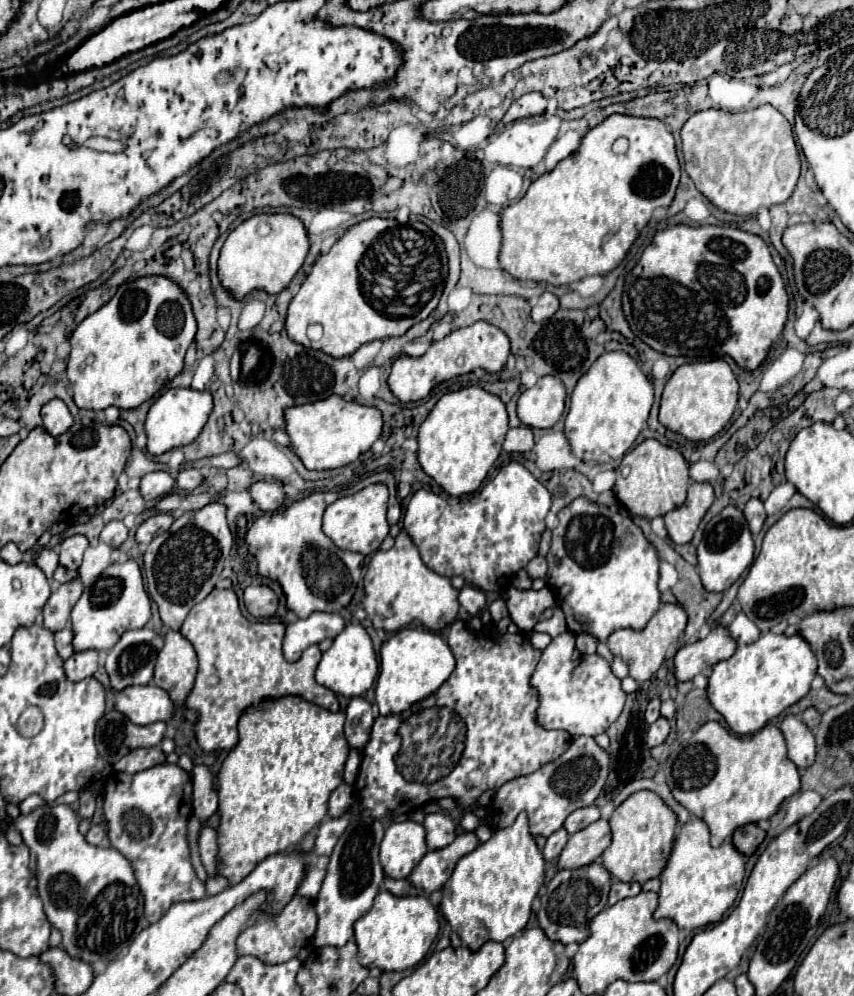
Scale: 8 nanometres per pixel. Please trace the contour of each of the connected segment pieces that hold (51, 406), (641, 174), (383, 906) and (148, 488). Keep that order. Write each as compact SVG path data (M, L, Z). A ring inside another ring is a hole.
M55 398L43 406L41 418L43 418L43 428L51 436L61 436L63 432L67 432L73 426L73 416L71 416L69 408L65 406L65 402L59 398Z
M623 114L609 116L585 134L577 152L561 160L553 172L539 176L519 202L507 206L501 212L501 268L517 280L535 282L549 280L549 276L571 276L575 280L593 274L605 276L623 262L641 228L649 224L653 210L659 206L669 206L673 202L680 176L681 167L675 154L673 134L661 120ZM617 138L629 140L629 150L625 154L613 154L611 144Z
M381 890L375 896L373 908L355 922L353 930L359 948L359 964L379 968L381 972L403 972L415 968L427 956L439 932L439 918L425 896L395 896Z
M151 472L141 478L141 496L145 500L159 500L167 496L175 486L175 478L169 472Z

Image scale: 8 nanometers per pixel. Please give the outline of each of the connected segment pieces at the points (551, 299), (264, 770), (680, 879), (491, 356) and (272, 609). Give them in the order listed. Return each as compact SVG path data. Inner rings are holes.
M543 292L531 310L531 318L535 322L543 322L543 320L549 320L557 310L559 310L559 298L551 292Z
M299 696L263 700L251 706L239 722L239 744L225 758L219 772L219 874L231 884L239 884L259 862L273 854L289 852L327 814L331 792L343 782L343 768L349 756L343 734L343 712L327 712Z
M691 818L685 826L679 828L667 868L659 876L661 890L655 920L671 918L679 928L687 930L715 924L733 906L743 884L743 878L745 878L743 854L735 852L735 846L731 842L725 842L719 848L711 848L707 824L703 824L703 820L699 818Z
M475 322L467 328L459 328L453 330L451 334L447 334L443 340L433 342L429 352L423 354L421 358L411 358L411 356L399 356L393 362L393 370L389 376L389 388L391 392L401 400L401 402L417 402L423 400L425 396L429 396L429 392L455 376L463 376L473 372L475 368L483 368L489 374L501 372L507 364L507 358L511 354L511 346L509 346L509 338L503 330L499 330L493 324L487 322Z
M249 586L245 588L245 608L255 618L271 618L277 612L279 598L269 586Z

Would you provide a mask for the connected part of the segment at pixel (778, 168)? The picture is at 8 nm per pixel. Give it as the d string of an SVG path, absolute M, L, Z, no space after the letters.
M769 104L749 112L739 112L739 114L723 112L723 110L697 112L681 128L681 140L683 140L685 172L689 174L697 190L713 206L729 214L757 216L759 208L769 208L789 200L789 196L797 186L801 162L799 162L799 152L793 140L791 124L779 110L775 110Z

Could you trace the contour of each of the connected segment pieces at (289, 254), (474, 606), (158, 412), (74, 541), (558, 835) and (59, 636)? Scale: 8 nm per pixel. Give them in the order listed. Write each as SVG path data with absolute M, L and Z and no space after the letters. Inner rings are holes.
M291 214L253 216L227 236L217 260L219 282L235 300L243 300L253 290L265 290L271 296L279 294L299 272L307 252L309 236L299 218Z
M463 586L459 592L459 602L463 608L467 608L469 614L479 614L485 608L485 594L479 588Z
M171 388L171 390L167 390L151 406L147 420L145 420L145 432L147 432L147 438L149 438L149 442L147 442L149 454L159 456L159 454L165 454L173 448L191 444L199 436L203 426L207 424L211 410L213 410L213 398L211 398L211 392L207 392L207 390L203 390L203 392L195 392L191 388Z
M69 536L59 544L59 564L67 570L77 570L83 562L83 552L89 546L85 536Z
M559 828L557 832L553 832L553 834L547 838L547 844L545 844L545 848L543 848L543 858L545 858L547 862L555 860L555 858L561 854L567 838L569 838L569 834L567 834L565 828Z
M67 626L63 632L57 632L57 634L55 634L55 648L57 648L57 652L59 652L59 656L61 656L63 660L67 660L67 658L73 654L71 636L73 636L73 632L71 632L69 626Z

